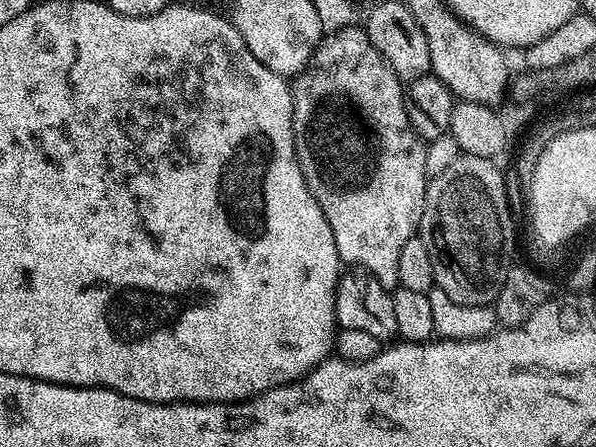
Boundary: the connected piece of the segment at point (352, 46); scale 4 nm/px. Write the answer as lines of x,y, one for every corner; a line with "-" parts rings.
346,26
343,30
338,30
335,34
327,33
319,42
310,57
310,63
300,71
293,79
292,89
292,128
294,129
294,151
296,160
300,164
300,172
316,200
320,204
320,212
328,220
328,228
332,228
332,236
336,240
336,252
338,253
339,263
345,264
350,268
366,270
385,290
395,291
398,289
398,277
400,276
400,252
404,244
418,234
418,222
422,219
424,212
424,200
426,199
426,184
428,175
426,172
426,146
423,139
418,137
418,133
410,127
410,121
406,116
406,96
404,93
403,79
392,72
388,60
372,48
372,40
368,40
365,29
354,26

